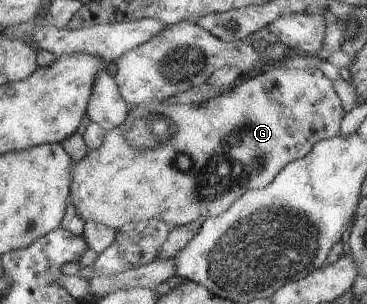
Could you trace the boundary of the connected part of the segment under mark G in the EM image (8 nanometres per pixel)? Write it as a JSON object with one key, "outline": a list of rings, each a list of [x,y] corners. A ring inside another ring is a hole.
{"outline":[[[281,63],[268,66],[263,72],[254,73],[249,79],[241,82],[237,87],[227,89],[204,102],[198,104],[165,104],[157,99],[152,99],[143,105],[128,109],[127,117],[120,126],[114,127],[106,132],[104,140],[97,149],[89,150],[75,164],[70,167],[70,189],[68,199],[73,204],[76,214],[83,220],[91,220],[114,230],[118,230],[127,222],[140,222],[141,220],[158,219],[165,223],[172,223],[174,226],[192,222],[194,219],[203,217],[215,217],[219,215],[233,199],[237,199],[243,191],[247,189],[259,189],[266,186],[280,170],[289,162],[303,158],[307,155],[317,142],[325,138],[336,136],[340,133],[340,121],[344,111],[339,104],[339,99],[331,87],[333,83],[315,68],[291,69],[281,65]]]}

